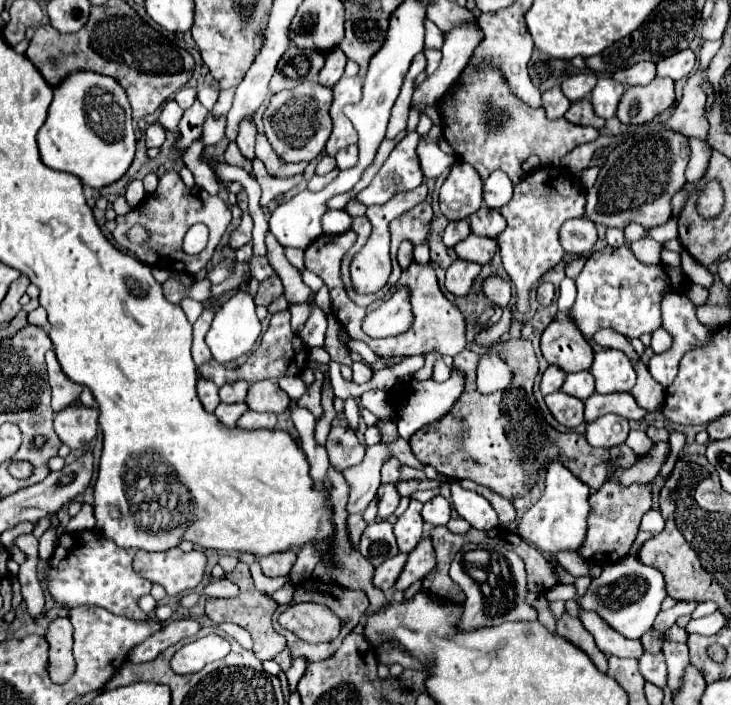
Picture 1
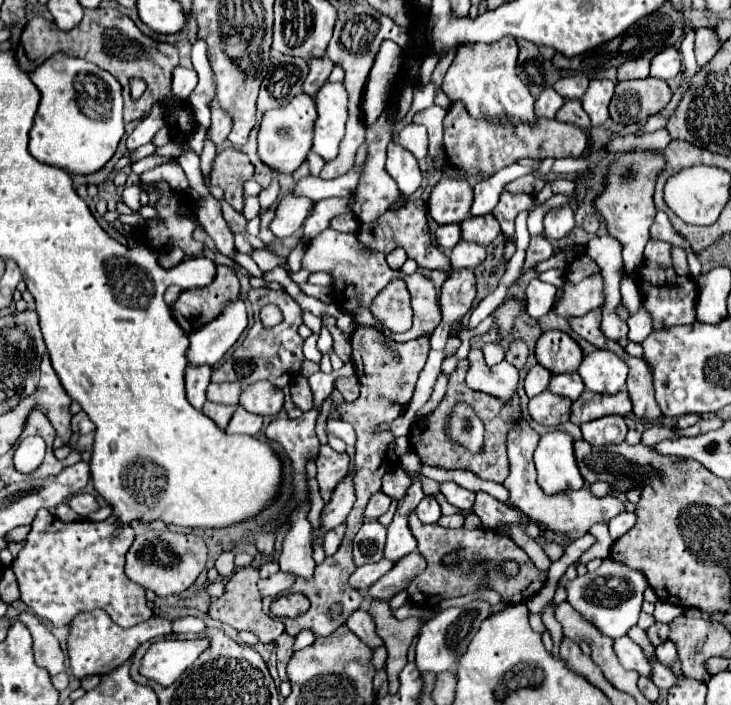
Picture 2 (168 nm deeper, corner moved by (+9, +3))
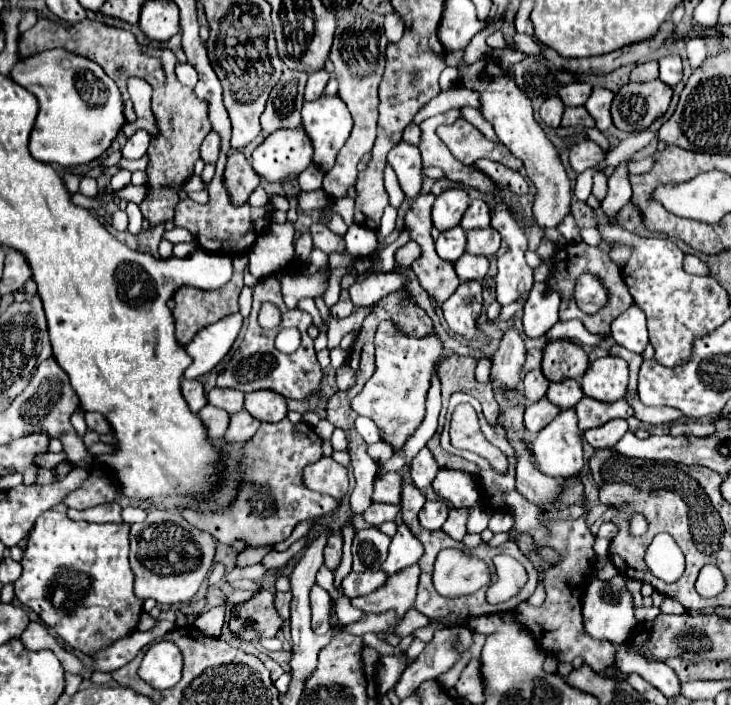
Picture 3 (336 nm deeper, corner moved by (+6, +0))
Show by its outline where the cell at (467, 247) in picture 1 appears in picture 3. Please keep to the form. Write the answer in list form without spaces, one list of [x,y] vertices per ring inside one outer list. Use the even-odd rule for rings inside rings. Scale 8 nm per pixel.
[[[466,253],[462,255],[462,259],[458,259],[454,267],[460,281],[482,281],[484,275],[488,273],[488,259]]]

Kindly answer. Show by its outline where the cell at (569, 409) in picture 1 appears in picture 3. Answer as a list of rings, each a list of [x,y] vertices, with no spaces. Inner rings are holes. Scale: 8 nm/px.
[[[540,399],[536,403],[528,403],[524,409],[524,427],[528,433],[536,435],[538,431],[542,431],[556,415],[558,415],[558,407],[554,407],[548,399]]]

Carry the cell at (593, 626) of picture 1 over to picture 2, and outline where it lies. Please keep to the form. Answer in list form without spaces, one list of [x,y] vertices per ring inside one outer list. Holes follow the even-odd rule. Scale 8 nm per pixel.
[[[621,636],[613,640],[613,650],[623,668],[637,670],[641,676],[651,676],[651,666],[647,664],[647,656],[629,636]]]

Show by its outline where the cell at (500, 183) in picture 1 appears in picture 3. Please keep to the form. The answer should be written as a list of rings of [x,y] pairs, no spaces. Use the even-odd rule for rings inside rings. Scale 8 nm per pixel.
[[[480,199],[472,201],[470,207],[466,209],[466,215],[462,217],[460,227],[464,231],[470,231],[470,229],[484,229],[488,225],[490,225],[490,207]]]

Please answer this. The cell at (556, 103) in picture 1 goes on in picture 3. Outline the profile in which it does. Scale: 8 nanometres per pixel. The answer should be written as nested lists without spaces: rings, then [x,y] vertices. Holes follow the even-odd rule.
[[[550,97],[542,103],[540,107],[540,117],[548,127],[560,127],[560,119],[562,119],[562,111],[564,111],[564,103],[558,97]]]

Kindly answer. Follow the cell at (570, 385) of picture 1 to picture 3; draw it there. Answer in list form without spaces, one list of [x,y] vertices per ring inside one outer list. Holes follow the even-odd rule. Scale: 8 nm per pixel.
[[[574,379],[550,383],[548,393],[546,393],[546,399],[552,401],[556,407],[562,407],[562,409],[574,407],[582,397],[584,397],[584,393],[582,393],[578,381],[574,381]]]

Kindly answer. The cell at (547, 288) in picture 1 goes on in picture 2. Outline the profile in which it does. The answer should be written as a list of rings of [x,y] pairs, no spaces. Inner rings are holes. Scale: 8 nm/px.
[[[533,278],[527,286],[527,314],[533,318],[533,320],[539,320],[543,314],[547,314],[555,302],[555,294],[557,294],[557,288],[553,284],[547,284],[547,282],[541,282],[539,278]]]

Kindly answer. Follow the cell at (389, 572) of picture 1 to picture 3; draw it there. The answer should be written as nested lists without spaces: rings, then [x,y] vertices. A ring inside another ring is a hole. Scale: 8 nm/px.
[[[352,571],[348,577],[344,577],[340,587],[342,587],[346,597],[354,599],[354,597],[368,595],[368,593],[376,591],[384,583],[386,583],[386,573],[384,571],[366,571],[366,573],[354,573]]]

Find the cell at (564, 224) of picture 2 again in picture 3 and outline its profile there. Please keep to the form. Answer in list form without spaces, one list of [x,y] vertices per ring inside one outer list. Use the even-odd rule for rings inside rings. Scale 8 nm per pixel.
[[[488,63],[484,73],[492,73],[492,75],[484,75],[482,85],[474,87],[480,93],[482,115],[488,123],[492,123],[500,141],[524,163],[530,181],[538,189],[536,201],[534,201],[534,217],[536,217],[538,225],[540,227],[556,227],[570,213],[570,195],[572,195],[570,179],[564,171],[558,151],[546,139],[546,133],[542,131],[542,127],[536,123],[534,113],[532,113],[532,103],[518,89],[512,75],[500,67],[496,67],[494,63]]]

